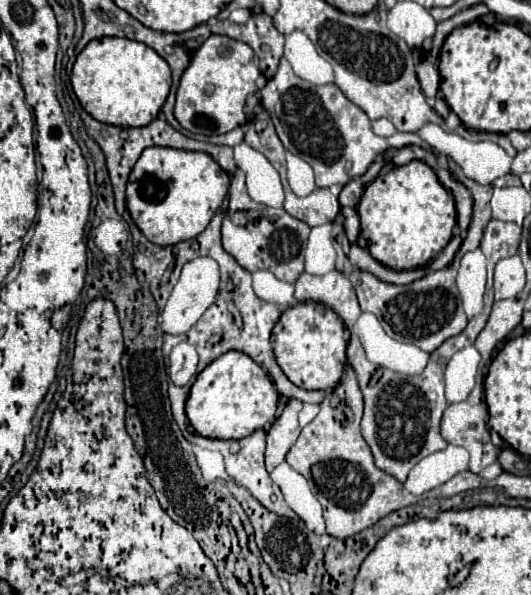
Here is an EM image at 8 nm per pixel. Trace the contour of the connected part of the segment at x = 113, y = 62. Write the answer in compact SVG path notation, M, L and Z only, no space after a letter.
M129 38L91 40L77 56L71 86L81 106L99 122L113 126L147 126L161 110L171 88L169 64L149 46Z

